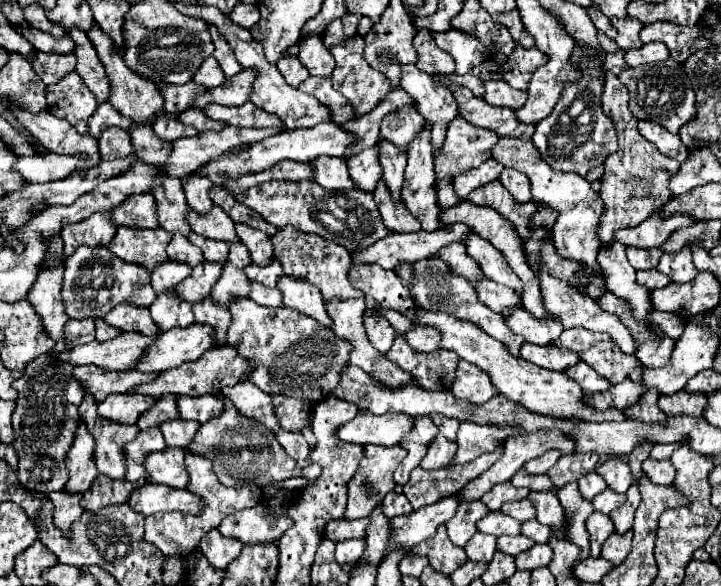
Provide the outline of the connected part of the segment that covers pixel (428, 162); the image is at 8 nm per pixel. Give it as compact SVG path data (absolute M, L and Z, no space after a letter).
M425 121L423 129L411 139L407 149L409 161L405 169L403 181L403 201L409 211L419 219L421 229L437 229L439 227L439 207L437 197L431 193L431 185L435 185L433 173L433 145L431 145L431 125Z

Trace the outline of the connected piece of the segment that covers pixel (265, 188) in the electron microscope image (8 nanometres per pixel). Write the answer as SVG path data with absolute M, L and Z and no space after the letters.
M273 179L267 183L255 185L235 197L279 229L285 225L291 225L299 231L317 233L327 241L335 241L337 245L343 245L347 251L365 249L367 245L373 245L375 241L393 235L393 231L389 231L383 225L383 219L379 217L379 209L375 205L373 193L367 193L361 189L329 191L317 185L315 181L275 181Z

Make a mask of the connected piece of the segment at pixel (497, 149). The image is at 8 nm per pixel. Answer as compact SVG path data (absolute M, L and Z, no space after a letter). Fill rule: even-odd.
M499 137L499 141L493 147L493 159L499 161L503 167L511 167L511 169L525 173L531 181L533 199L547 203L549 207L559 211L559 217L551 231L553 245L561 257L581 263L581 269L577 273L579 289L585 289L587 285L591 285L601 271L597 263L597 253L599 253L597 229L599 229L599 221L603 215L603 201L599 193L591 189L589 181L585 181L583 177L575 173L557 173L549 169L549 165L539 157L539 151L535 149L531 141L523 141L515 137ZM587 269L593 269L593 271L587 271Z

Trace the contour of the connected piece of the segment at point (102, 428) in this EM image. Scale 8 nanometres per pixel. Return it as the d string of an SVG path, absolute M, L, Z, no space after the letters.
M87 393L79 405L79 415L95 439L95 461L99 471L111 479L123 479L127 471L125 445L137 437L139 427L99 417L97 401L91 393Z

